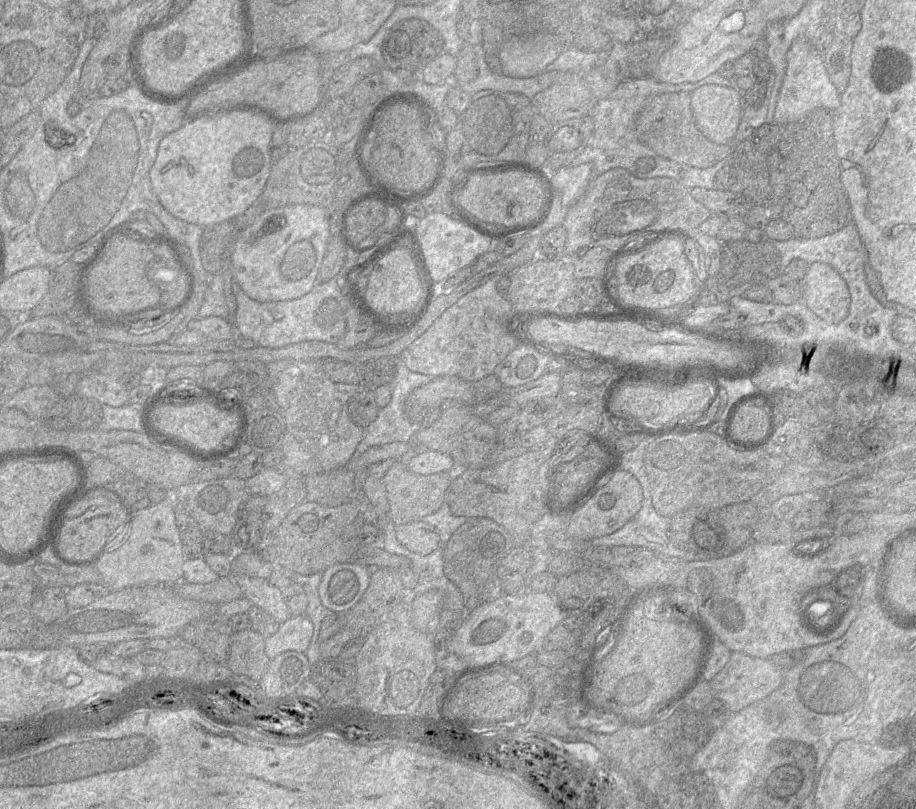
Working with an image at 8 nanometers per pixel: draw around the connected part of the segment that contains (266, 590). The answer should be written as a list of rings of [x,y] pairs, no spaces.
[[[248,575],[233,576],[242,590],[242,596],[253,606],[257,606],[271,615],[279,624],[290,616],[289,609],[283,600],[281,589],[272,585],[268,580]]]

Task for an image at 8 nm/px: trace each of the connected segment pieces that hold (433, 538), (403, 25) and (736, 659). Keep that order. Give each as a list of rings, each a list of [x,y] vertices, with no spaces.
[[[425,521],[397,525],[396,537],[408,550],[419,555],[428,555],[441,548],[437,530]]]
[[[419,18],[403,19],[395,23],[382,41],[383,66],[391,70],[417,73],[444,53],[441,34],[428,22]]]
[[[732,652],[726,665],[709,681],[713,697],[727,704],[730,712],[738,712],[760,701],[780,687],[783,670],[770,658],[758,658],[742,652]]]

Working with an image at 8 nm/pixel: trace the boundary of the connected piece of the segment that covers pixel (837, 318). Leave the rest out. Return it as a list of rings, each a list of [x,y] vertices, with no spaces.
[[[814,262],[803,278],[803,298],[807,307],[828,323],[841,322],[849,312],[851,295],[841,275],[830,265]]]

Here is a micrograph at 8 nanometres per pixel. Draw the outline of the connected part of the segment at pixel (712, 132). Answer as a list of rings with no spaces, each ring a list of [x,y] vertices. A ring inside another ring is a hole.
[[[705,84],[690,93],[691,109],[696,126],[700,132],[710,141],[717,144],[735,144],[734,136],[738,129],[742,113],[745,109],[744,92],[741,94],[737,87],[720,84]]]

